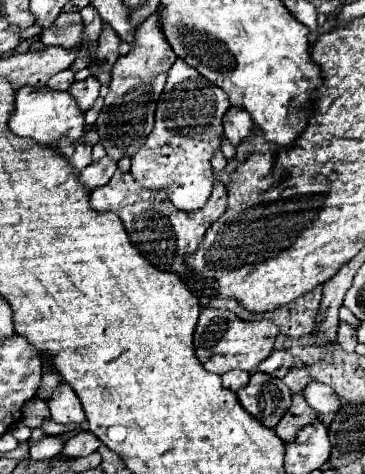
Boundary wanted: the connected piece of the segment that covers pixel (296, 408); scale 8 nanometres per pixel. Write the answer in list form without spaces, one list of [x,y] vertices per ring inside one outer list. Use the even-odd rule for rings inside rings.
[[[302,393],[294,394],[292,396],[292,407],[286,411],[286,415],[282,417],[282,421],[278,423],[278,427],[274,429],[276,435],[288,443],[288,441],[294,441],[296,439],[296,433],[304,427],[304,425],[310,425],[312,421],[318,419],[318,413],[316,409],[312,409],[310,405],[306,403]]]

